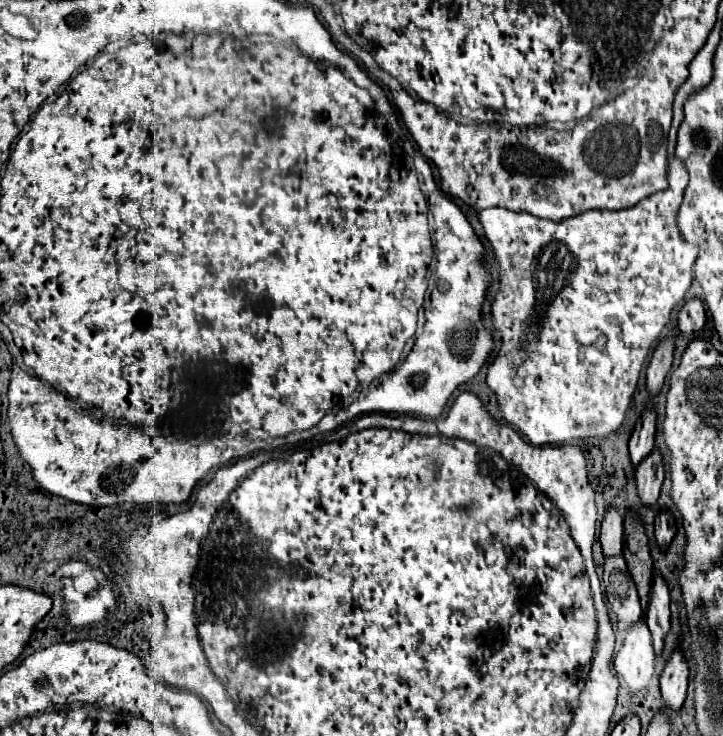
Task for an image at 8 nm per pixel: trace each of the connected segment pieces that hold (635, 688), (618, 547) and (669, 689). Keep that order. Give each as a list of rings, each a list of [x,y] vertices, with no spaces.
[[[644,620],[628,632],[624,646],[618,650],[614,658],[614,670],[626,682],[630,694],[638,694],[644,690],[654,676],[654,652],[652,638]]]
[[[606,512],[600,532],[600,544],[606,558],[622,556],[624,550],[624,526],[622,516],[618,512]]]
[[[674,652],[660,676],[660,692],[668,710],[678,712],[686,698],[688,686],[688,664],[680,652]]]

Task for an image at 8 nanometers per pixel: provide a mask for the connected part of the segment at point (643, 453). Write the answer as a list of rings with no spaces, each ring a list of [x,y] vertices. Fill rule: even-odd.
[[[646,412],[630,438],[630,460],[634,470],[640,466],[640,462],[652,452],[654,448],[654,434],[656,434],[656,414],[654,412]]]

